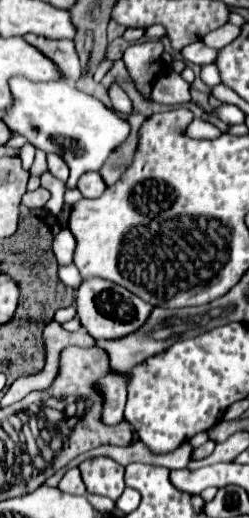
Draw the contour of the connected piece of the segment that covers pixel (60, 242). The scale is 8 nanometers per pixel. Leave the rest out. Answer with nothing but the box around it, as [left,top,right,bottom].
[53,230,75,264]

